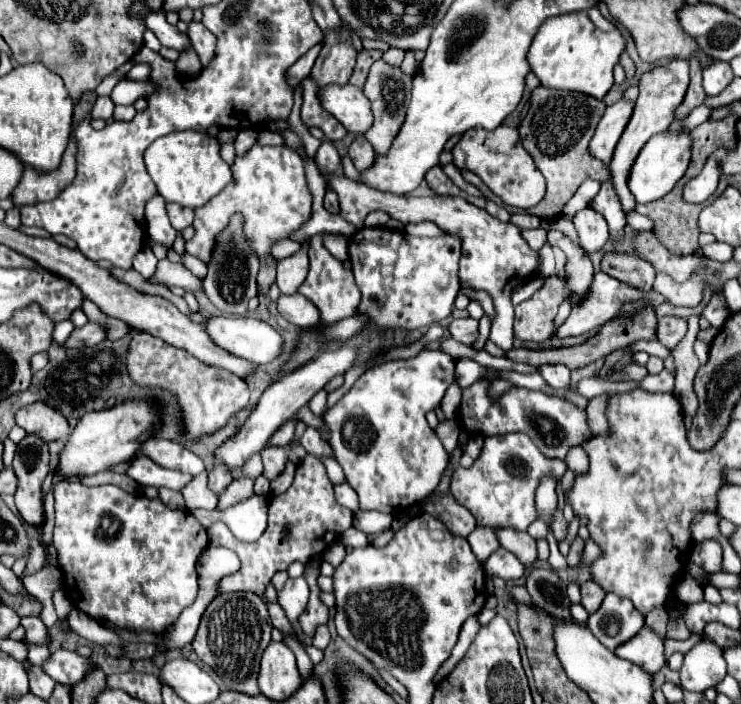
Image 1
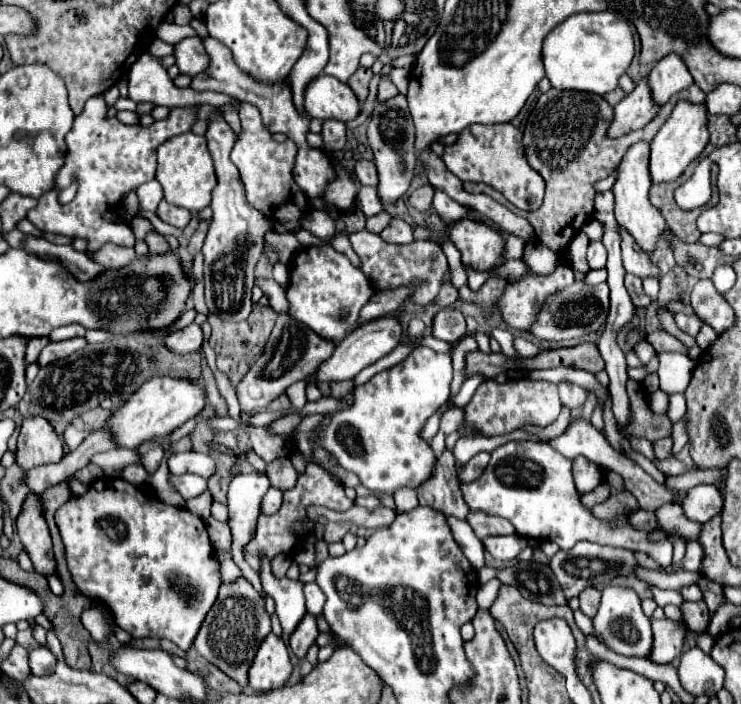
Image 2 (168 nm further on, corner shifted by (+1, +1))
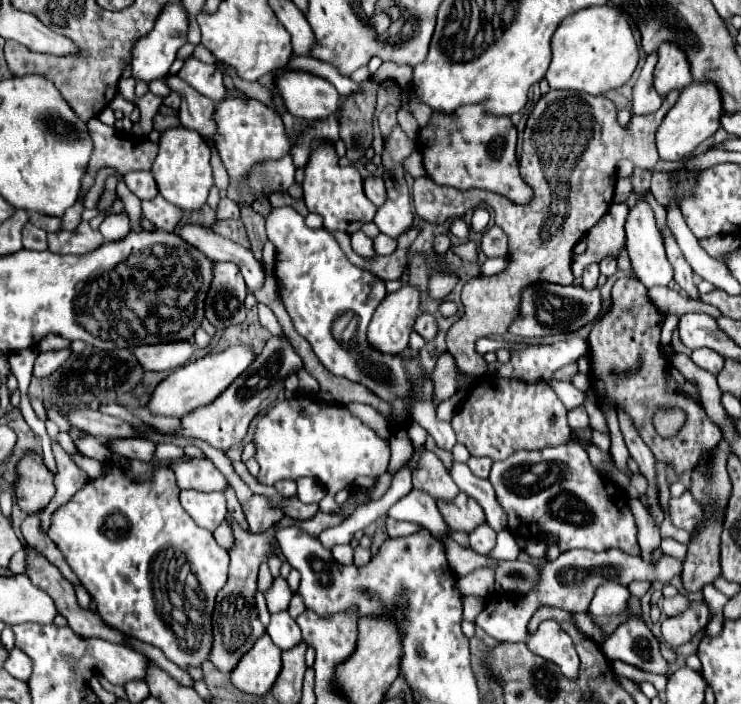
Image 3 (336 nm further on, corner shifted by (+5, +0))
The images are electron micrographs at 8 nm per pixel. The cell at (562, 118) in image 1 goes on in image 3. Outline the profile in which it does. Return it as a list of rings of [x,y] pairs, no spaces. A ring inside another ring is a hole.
[[[549,91],[545,95],[545,121],[537,121],[537,131],[523,135],[521,173],[523,181],[533,189],[533,199],[527,205],[517,205],[507,198],[487,191],[457,191],[433,185],[431,179],[417,177],[413,183],[415,213],[429,223],[443,223],[465,215],[481,201],[493,207],[495,223],[509,237],[509,265],[491,277],[475,277],[465,283],[461,303],[465,313],[447,331],[447,351],[455,357],[457,367],[471,377],[487,373],[487,361],[475,351],[475,341],[481,337],[507,333],[509,323],[519,313],[521,289],[535,281],[553,281],[571,285],[571,251],[589,233],[589,229],[605,215],[613,199],[615,169],[621,159],[629,159],[635,167],[651,169],[659,155],[655,147],[655,131],[667,111],[675,105],[679,91],[671,91],[661,109],[651,115],[635,115],[629,127],[619,127],[617,107],[607,97],[593,97],[575,91]]]

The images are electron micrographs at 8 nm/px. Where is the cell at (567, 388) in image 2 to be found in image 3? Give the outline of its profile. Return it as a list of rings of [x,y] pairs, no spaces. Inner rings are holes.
[[[577,407],[573,411],[569,411],[569,425],[573,431],[577,429],[587,429],[589,427],[589,419],[587,419],[587,413],[585,413],[585,407]]]

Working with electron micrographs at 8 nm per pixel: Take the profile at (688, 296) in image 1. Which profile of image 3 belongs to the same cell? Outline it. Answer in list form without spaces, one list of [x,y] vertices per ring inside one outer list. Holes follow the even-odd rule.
[[[613,203],[609,211],[599,219],[599,223],[587,235],[587,251],[583,255],[575,255],[573,259],[573,273],[579,283],[587,263],[597,263],[607,255],[617,257],[619,249],[625,245],[625,217],[627,217],[625,203]]]

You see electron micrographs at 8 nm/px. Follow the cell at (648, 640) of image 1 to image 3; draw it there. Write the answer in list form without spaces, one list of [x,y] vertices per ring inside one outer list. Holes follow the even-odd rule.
[[[691,601],[689,603],[689,611],[683,611],[677,617],[669,617],[663,621],[661,625],[661,633],[667,645],[671,647],[679,647],[685,645],[687,641],[691,641],[691,637],[697,631],[705,631],[709,621],[711,621],[711,611],[703,601]]]

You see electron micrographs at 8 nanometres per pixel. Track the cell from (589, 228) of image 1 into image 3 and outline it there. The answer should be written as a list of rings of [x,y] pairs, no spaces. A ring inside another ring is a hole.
[[[591,263],[583,273],[583,287],[585,289],[595,289],[597,287],[597,277],[599,277],[599,265]]]

